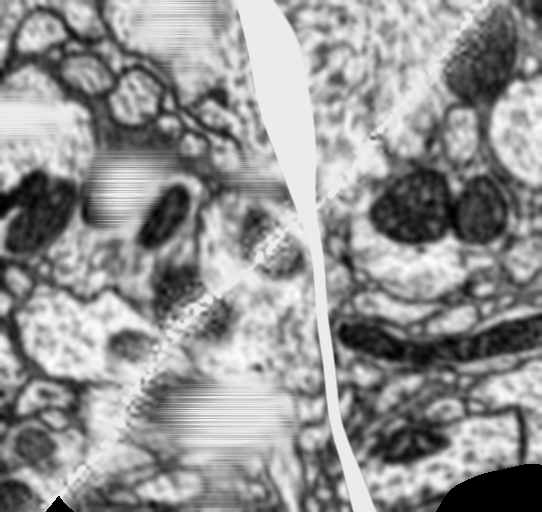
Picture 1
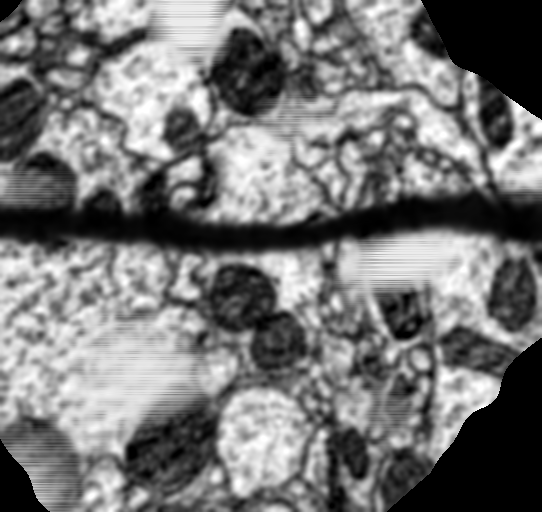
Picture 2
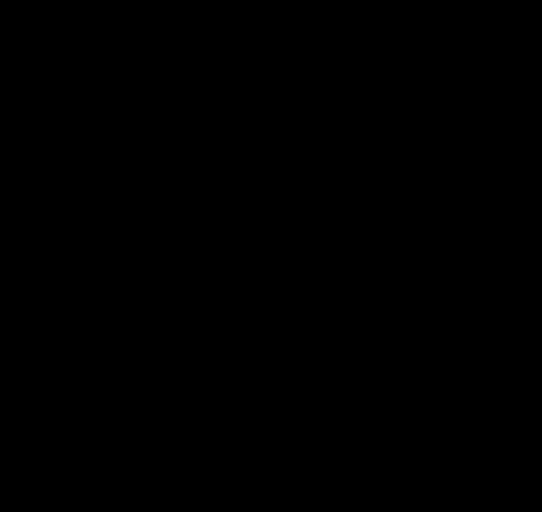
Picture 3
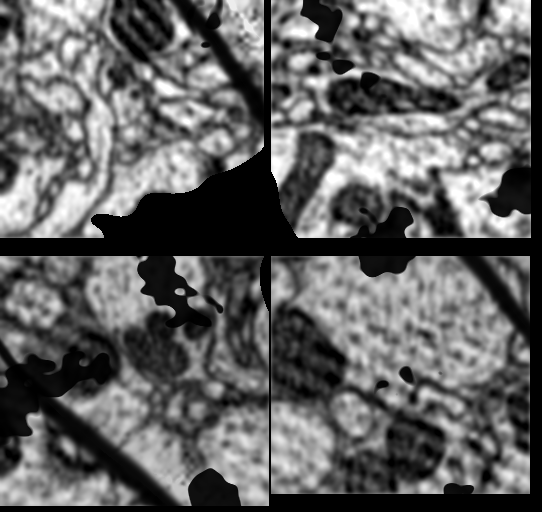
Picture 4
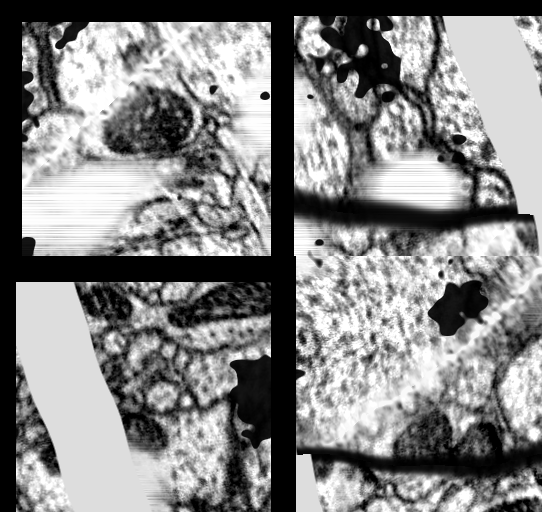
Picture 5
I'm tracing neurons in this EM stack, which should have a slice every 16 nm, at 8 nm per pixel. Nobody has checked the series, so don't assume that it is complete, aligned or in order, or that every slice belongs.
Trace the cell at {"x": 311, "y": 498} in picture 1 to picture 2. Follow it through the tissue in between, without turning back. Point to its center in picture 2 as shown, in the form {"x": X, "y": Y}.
{"x": 402, "y": 121}

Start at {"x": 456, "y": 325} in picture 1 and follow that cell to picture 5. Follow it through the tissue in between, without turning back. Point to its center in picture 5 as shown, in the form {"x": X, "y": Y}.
{"x": 455, "y": 506}

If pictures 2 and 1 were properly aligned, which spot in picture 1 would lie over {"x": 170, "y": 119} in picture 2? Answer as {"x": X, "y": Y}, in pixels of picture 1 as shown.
{"x": 117, "y": 341}

